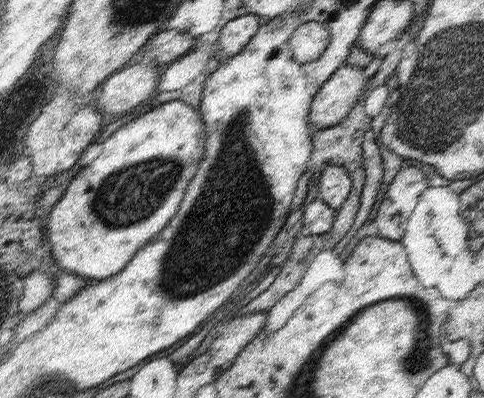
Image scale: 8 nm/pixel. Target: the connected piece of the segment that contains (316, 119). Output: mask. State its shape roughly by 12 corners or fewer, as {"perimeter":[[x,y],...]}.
{"perimeter":[[343,63],[310,105],[310,133],[337,125],[369,87]]}

